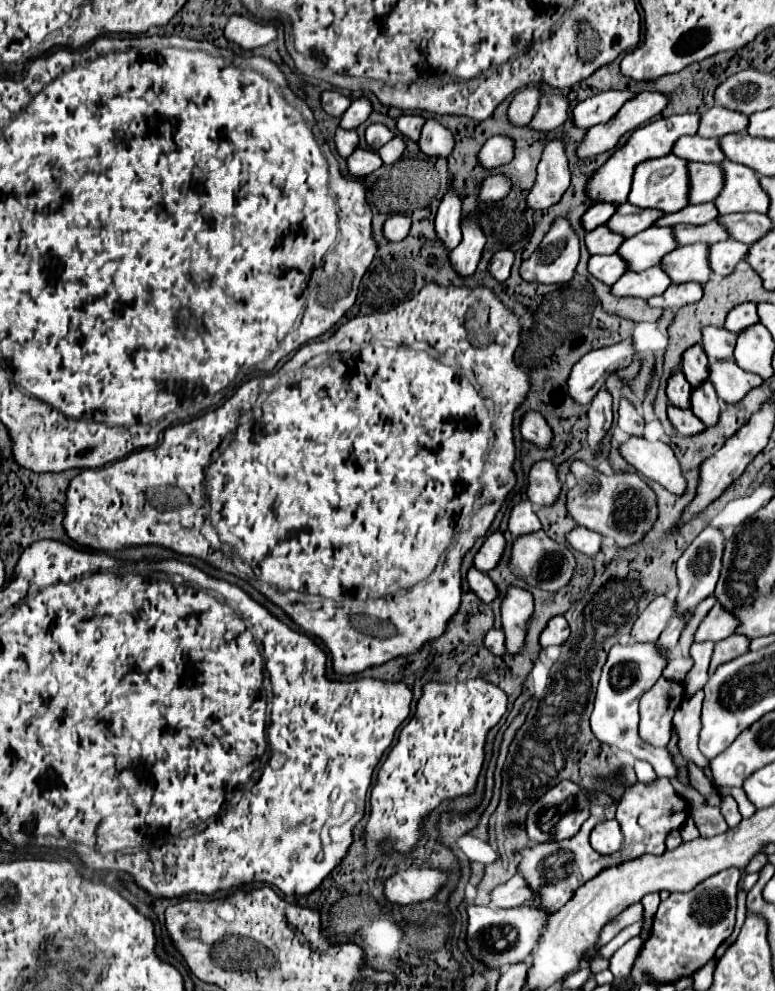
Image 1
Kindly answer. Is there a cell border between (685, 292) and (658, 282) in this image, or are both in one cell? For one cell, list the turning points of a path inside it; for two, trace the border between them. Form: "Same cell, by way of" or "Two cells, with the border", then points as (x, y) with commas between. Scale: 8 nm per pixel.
Two cells, with the border (647, 300), (650, 297), (662, 295), (662, 293), (664, 293), (664, 291), (667, 291), (668, 287), (670, 287), (670, 285), (673, 284)

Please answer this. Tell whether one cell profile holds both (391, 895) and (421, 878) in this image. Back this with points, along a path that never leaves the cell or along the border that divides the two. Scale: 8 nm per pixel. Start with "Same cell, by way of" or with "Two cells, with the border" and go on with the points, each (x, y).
Same cell, by way of (419, 892)

